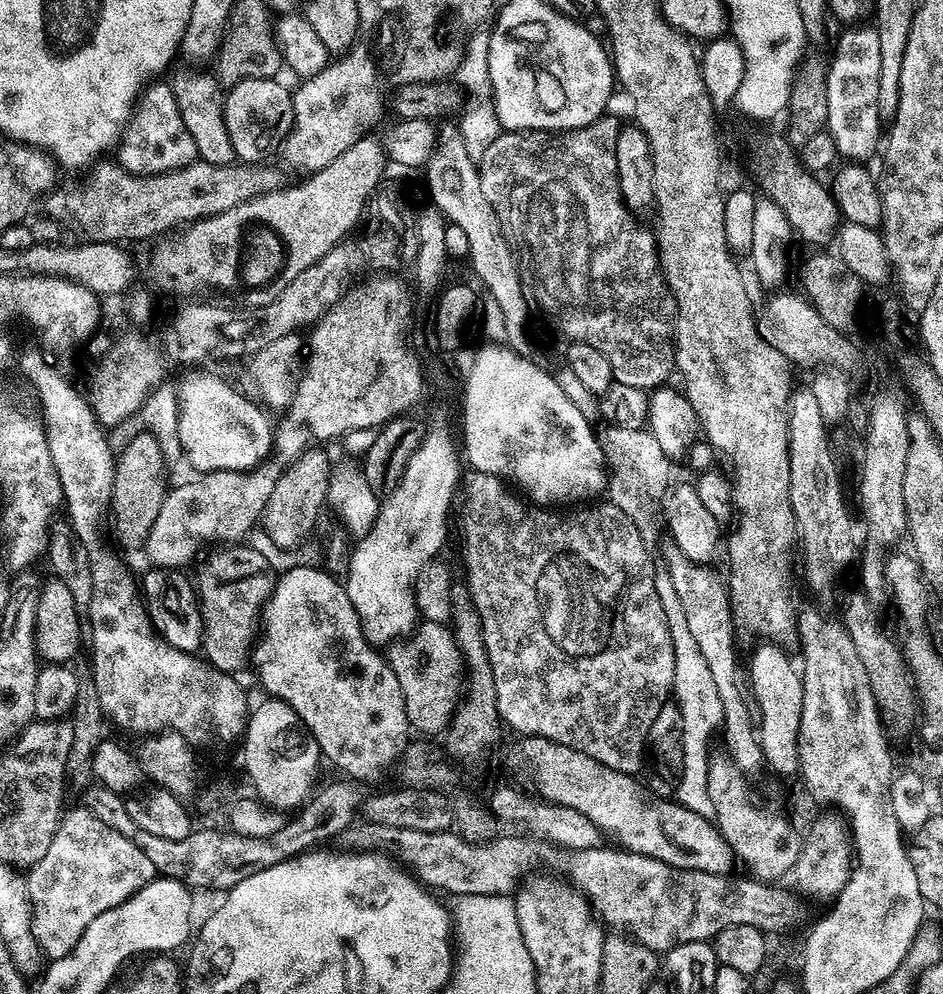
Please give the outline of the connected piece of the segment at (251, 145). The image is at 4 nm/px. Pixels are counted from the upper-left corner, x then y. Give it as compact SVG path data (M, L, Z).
M241 79L239 83L231 85L225 93L224 117L226 118L227 133L230 134L231 145L234 146L237 159L241 163L263 163L268 156L283 145L285 137L293 126L293 100L290 88L286 88L279 79Z

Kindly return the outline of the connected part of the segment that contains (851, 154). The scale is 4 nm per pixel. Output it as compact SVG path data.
M852 26L844 30L844 33L836 40L832 61L828 60L826 64L826 99L829 110L826 130L833 136L837 153L848 162L867 161L873 157L875 152L877 155L882 144L882 128L880 132L882 109L878 106L878 78L882 74L882 50L878 47L878 34L875 27L860 27L864 26Z

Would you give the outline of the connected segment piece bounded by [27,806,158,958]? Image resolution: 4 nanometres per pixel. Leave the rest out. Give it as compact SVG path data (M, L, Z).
M87 806L63 813L46 856L27 877L32 900L33 934L48 958L69 955L86 926L111 907L126 902L136 891L156 879L150 858L117 830L96 818Z

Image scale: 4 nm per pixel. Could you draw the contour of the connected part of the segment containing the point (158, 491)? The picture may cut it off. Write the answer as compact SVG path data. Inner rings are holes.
M140 430L140 433L116 456L110 516L114 521L114 528L116 524L116 536L124 544L144 545L166 493L164 452L156 439L153 433Z

